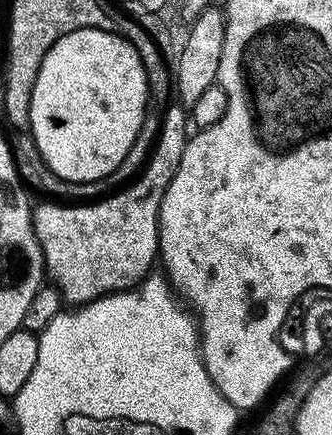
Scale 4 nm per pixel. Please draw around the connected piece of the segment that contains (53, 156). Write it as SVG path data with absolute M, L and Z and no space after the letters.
M83 28L55 40L35 76L27 127L47 168L55 176L69 182L98 182L119 168L135 144L150 109L149 78L145 73L147 67L139 52L113 30Z

